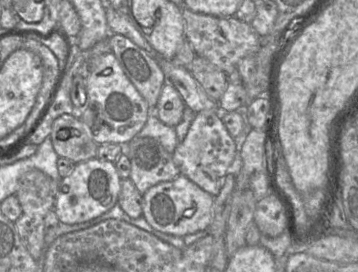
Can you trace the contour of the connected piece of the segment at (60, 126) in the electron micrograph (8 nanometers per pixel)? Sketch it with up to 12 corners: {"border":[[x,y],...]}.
{"border":[[75,114],[57,117],[49,137],[74,163],[97,156],[99,144]]}

